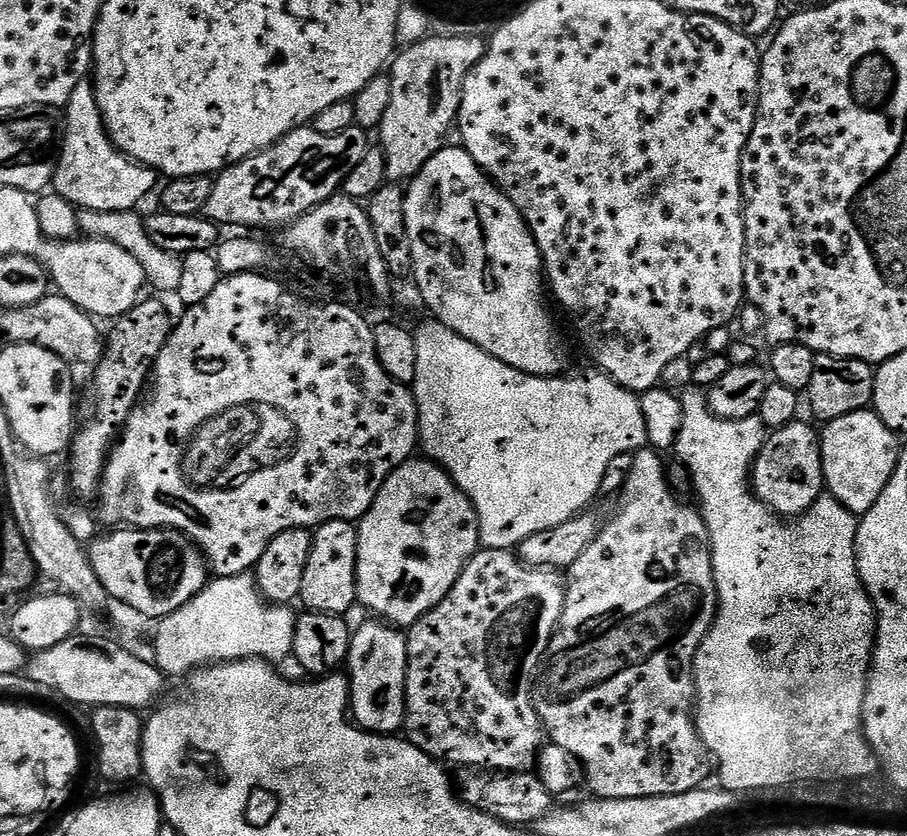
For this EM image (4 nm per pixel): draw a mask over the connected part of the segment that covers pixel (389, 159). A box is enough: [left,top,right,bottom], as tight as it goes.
[378,34,486,181]

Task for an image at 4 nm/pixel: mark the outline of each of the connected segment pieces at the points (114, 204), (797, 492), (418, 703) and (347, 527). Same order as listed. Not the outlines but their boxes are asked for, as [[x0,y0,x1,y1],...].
[[55,80,158,212],[750,422,825,518],[403,547,568,772],[299,520,358,616]]

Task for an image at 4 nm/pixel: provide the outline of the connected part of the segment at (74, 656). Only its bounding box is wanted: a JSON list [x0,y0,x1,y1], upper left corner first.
[26,638,169,710]

